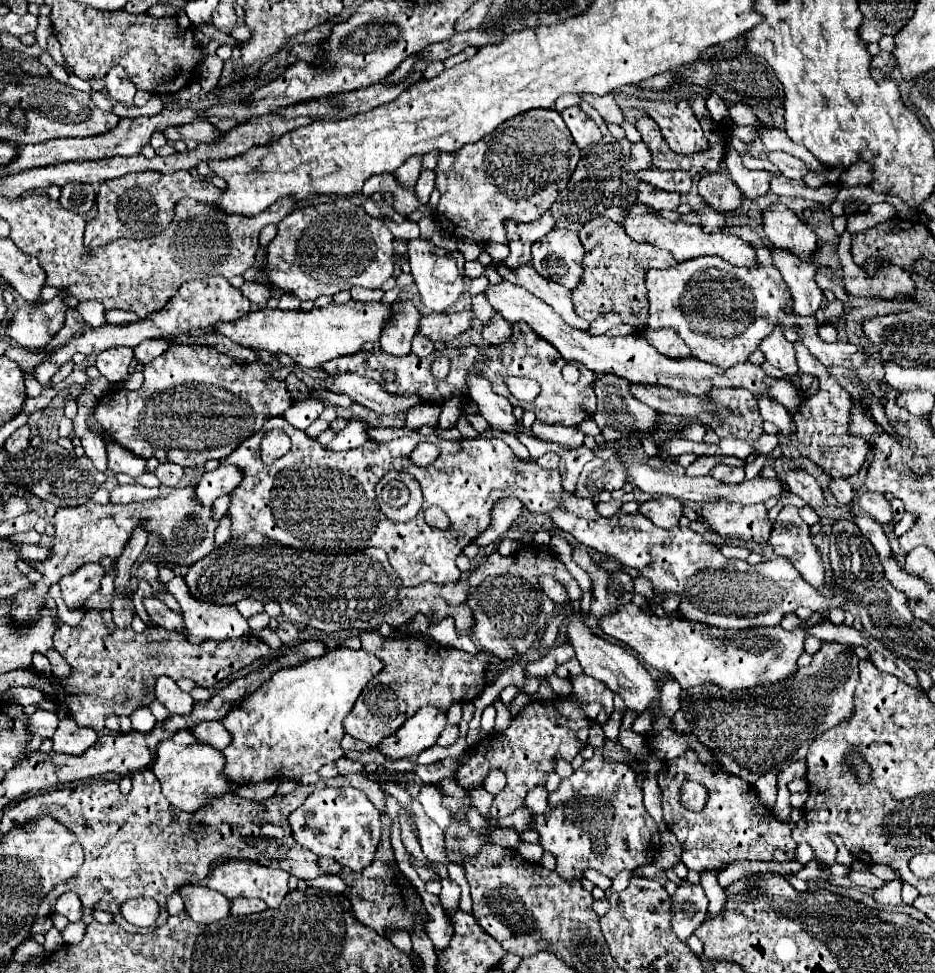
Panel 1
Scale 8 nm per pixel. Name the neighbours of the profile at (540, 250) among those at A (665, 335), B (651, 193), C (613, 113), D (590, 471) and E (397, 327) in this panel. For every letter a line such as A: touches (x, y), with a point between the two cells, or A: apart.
A: apart
B: apart
C: apart
D: apart
E: apart

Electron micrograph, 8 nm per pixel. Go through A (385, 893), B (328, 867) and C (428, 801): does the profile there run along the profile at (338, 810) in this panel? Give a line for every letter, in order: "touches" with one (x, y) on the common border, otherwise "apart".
A: touches (377, 847)
B: touches (333, 858)
C: apart

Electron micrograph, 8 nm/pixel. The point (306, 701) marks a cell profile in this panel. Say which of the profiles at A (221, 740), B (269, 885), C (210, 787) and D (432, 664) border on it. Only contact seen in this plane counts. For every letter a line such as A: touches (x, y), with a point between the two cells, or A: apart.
A: touches (229, 733)
B: apart
C: touches (222, 769)
D: touches (364, 686)

